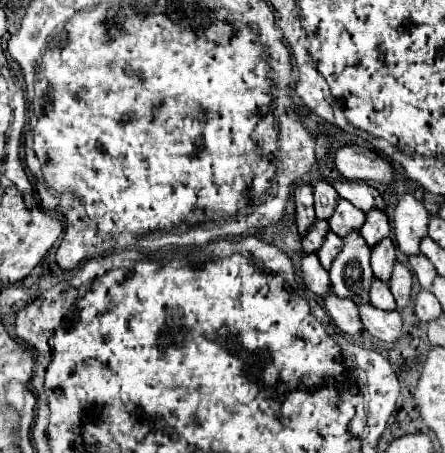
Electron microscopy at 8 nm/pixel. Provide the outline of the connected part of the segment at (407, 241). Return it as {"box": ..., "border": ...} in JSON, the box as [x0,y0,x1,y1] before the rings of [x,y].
{"box":[393,195,429,255],"border":[[[403,195],[393,211],[393,233],[405,255],[419,253],[421,235],[427,235],[429,213],[413,195]]]}

